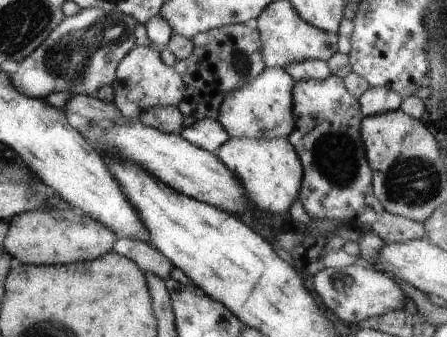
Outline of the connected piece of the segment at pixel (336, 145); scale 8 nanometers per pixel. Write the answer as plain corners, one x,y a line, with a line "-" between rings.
336,74
320,79
295,81
292,88
295,126
286,138
296,150
304,173
301,177
298,199
306,213
315,220
331,219
358,230
369,229
377,233
385,244
404,243
425,237
423,223
389,212
374,195
372,168
365,158
365,147
359,132
363,113
358,98
348,93
343,79

